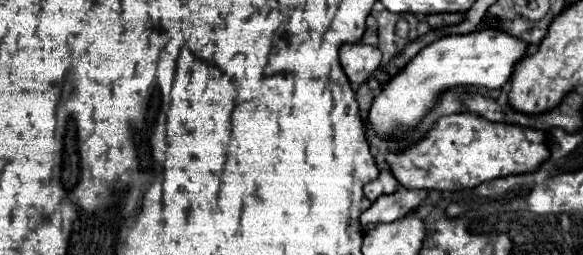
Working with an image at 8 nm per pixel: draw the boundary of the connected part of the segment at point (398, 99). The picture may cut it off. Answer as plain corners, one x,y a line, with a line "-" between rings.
480,29
466,35
446,35
424,47
404,71
394,75
374,99
370,109
370,123
380,137
402,139
406,131
416,129
416,123
434,107
438,95
456,85
476,85
498,89
514,73
514,65
528,53
526,41
502,31

